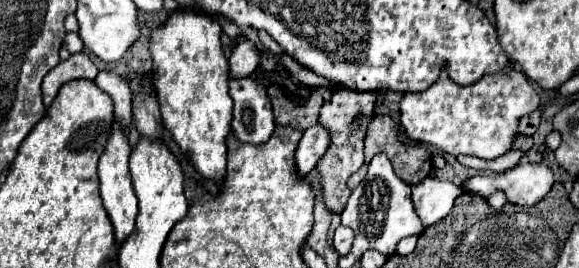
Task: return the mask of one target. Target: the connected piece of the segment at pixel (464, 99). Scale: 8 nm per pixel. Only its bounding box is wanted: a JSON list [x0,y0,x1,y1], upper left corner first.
[399,70,539,160]

